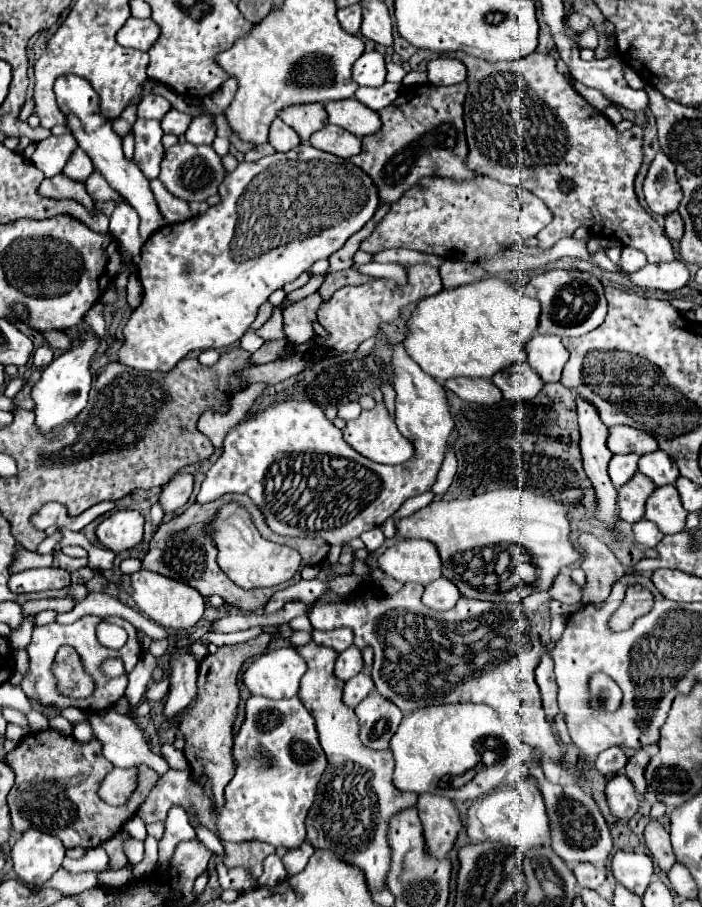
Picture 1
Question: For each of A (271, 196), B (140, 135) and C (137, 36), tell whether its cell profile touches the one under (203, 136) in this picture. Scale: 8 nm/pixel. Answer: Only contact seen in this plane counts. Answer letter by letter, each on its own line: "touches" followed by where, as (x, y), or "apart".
A: apart
B: apart
C: apart

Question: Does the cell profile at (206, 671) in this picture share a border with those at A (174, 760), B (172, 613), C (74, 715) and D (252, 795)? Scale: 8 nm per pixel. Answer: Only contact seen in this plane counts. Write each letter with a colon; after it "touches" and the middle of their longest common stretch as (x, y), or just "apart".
A: touches (186, 759)
B: apart
C: apart
D: touches (227, 783)

